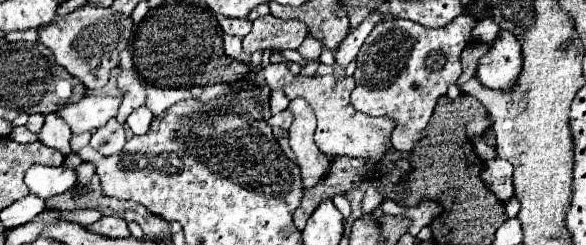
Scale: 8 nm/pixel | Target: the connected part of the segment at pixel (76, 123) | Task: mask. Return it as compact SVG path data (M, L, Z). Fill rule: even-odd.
M84 96L76 104L62 106L56 114L72 128L74 134L94 132L102 128L110 118L118 116L118 108L122 104L122 96Z

